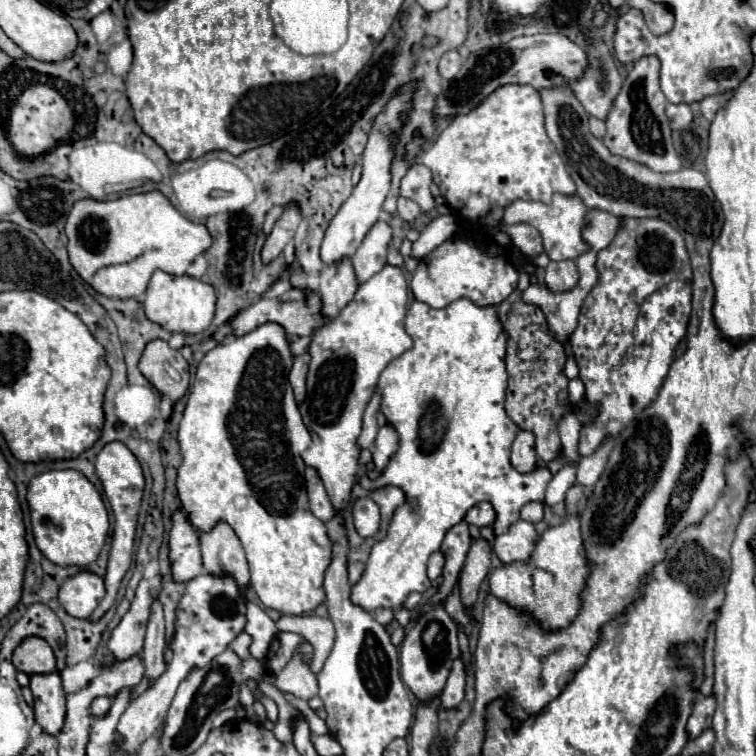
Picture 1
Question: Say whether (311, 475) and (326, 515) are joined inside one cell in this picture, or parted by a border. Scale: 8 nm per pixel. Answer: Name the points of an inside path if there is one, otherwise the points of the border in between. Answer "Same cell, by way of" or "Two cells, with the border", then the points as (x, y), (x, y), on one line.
Same cell, by way of (326, 510)

